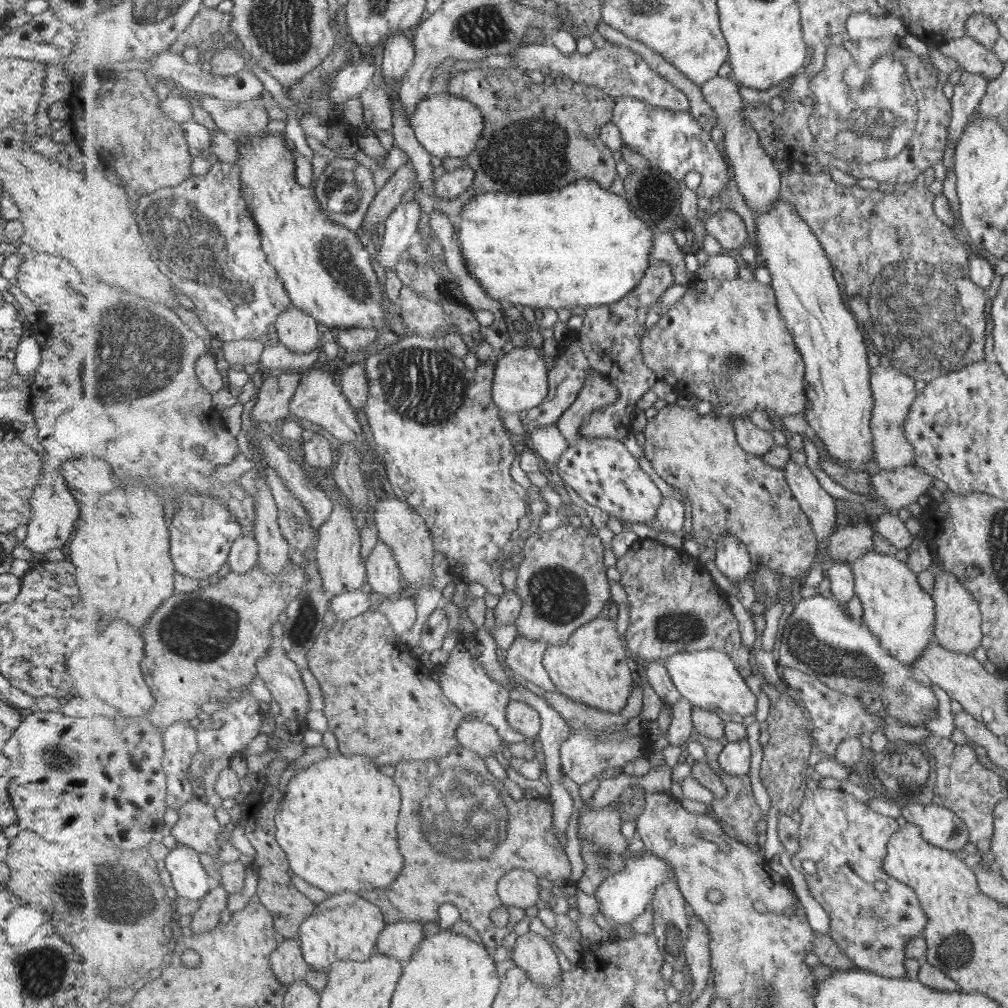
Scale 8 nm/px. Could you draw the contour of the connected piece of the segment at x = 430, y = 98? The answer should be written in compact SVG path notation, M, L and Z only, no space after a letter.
M449 93L427 94L410 118L418 141L433 155L465 160L476 148L485 130L482 110L473 102Z

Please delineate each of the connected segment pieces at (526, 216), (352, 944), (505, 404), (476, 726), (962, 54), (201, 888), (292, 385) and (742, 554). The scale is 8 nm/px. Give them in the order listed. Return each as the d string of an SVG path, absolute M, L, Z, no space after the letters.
M581 179L575 183L569 183L563 190L548 193L507 193L507 192L486 192L473 197L462 207L461 214L457 217L457 244L461 246L463 258L467 262L467 269L471 271L471 276L479 280L481 288L495 301L502 304L509 302L518 308L529 306L533 310L540 312L548 308L555 308L566 312L574 306L588 307L601 306L601 304L613 304L628 296L645 279L648 268L653 264L649 254L653 251L653 243L657 232L653 231L647 222L643 222L633 210L631 204L625 197L621 197L615 192L610 192L603 188L597 180Z
M343 891L328 896L316 905L314 913L305 920L300 928L300 942L304 959L317 971L328 973L332 964L340 960L365 962L378 951L380 934L387 926L385 912L370 898L365 900L361 894Z
M515 347L503 358L497 361L494 370L492 397L501 412L515 412L531 410L545 402L550 389L549 371L545 364L545 354L541 348Z
M476 718L467 719L459 725L456 739L459 746L472 748L480 756L494 757L495 752L503 749L503 740L497 728Z
M965 34L959 39L942 42L938 52L953 59L966 73L980 74L989 81L1002 70L1002 62L997 60L992 49L985 48Z
M185 844L165 854L165 867L179 896L200 900L213 888L214 883L201 867L199 853Z
M289 373L269 378L259 392L259 402L253 410L253 422L265 421L271 425L292 418L290 404L299 388L303 373Z
M726 534L718 538L717 542L717 566L719 570L733 582L737 582L736 590L739 589L741 581L748 578L752 561L750 552L745 543L742 543L736 536Z

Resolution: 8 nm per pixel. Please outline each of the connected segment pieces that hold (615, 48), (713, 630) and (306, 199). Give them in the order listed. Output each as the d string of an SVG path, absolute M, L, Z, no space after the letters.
M533 40L521 48L516 48L511 58L516 67L533 71L541 66L547 66L553 76L565 75L566 78L579 81L586 86L598 86L614 98L633 96L661 108L679 112L689 111L689 98L681 92L681 89L659 76L659 72L655 72L636 51L633 52L631 48L622 45L605 44L604 47L595 49L589 54L579 51L563 54L549 41Z
M638 539L625 553L618 557L617 569L621 574L620 584L630 601L631 624L626 632L627 648L633 658L652 661L665 661L678 652L697 652L698 649L719 649L730 653L736 667L751 681L757 680L759 668L754 661L754 651L745 644L745 636L739 633L739 622L733 615L731 604L726 600L725 592L715 584L711 572L704 563L683 551L683 562L667 562L673 554L673 547L660 543L656 539Z
M265 130L260 137L237 143L240 152L237 163L241 169L245 200L260 229L262 248L268 256L268 262L280 273L292 304L330 329L383 328L387 305L383 304L383 292L371 264L371 254L359 242L357 234L336 221L330 221L324 208L321 208L314 187L299 184L296 156L284 135L268 134Z

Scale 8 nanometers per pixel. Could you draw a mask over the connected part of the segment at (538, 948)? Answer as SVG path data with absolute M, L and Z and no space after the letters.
M529 931L519 936L508 957L524 968L529 978L541 986L555 988L563 982L559 958L553 946L542 935Z

